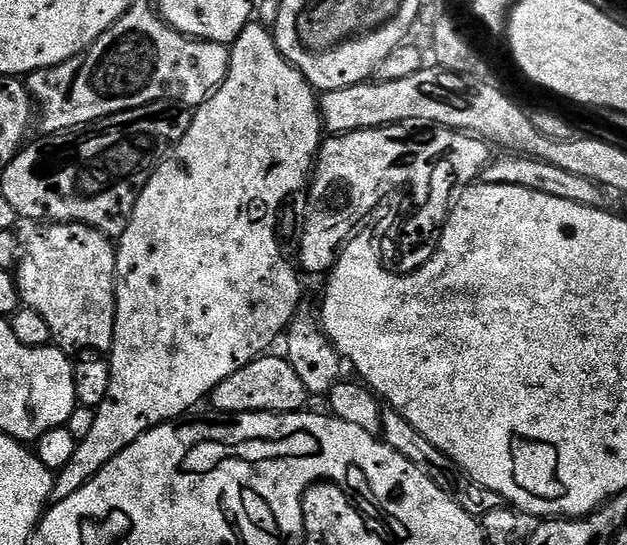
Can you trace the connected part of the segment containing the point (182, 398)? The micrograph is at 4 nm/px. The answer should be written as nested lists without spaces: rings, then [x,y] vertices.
[[[250,24],[243,28],[243,32],[241,35],[238,36],[237,41],[232,43],[230,52],[229,52],[229,71],[227,72],[227,76],[223,80],[223,84],[221,87],[216,90],[215,93],[211,95],[199,107],[193,110],[193,119],[191,120],[191,128],[187,128],[187,136],[183,136],[183,140],[179,140],[179,144],[173,147],[172,150],[169,151],[168,158],[165,161],[161,162],[157,165],[156,172],[153,173],[151,176],[151,180],[147,180],[147,184],[143,188],[143,192],[139,196],[139,200],[135,204],[135,208],[131,212],[131,220],[129,221],[129,226],[126,228],[124,232],[121,233],[121,237],[119,241],[116,243],[115,249],[117,251],[117,284],[116,284],[116,291],[117,291],[117,315],[115,316],[115,328],[113,329],[113,348],[112,350],[108,351],[107,357],[109,359],[109,367],[111,368],[111,388],[107,388],[107,400],[103,400],[103,404],[101,406],[96,407],[97,411],[97,419],[95,420],[94,426],[91,428],[90,434],[87,436],[83,436],[83,440],[77,443],[77,447],[75,448],[74,455],[71,457],[71,460],[67,461],[65,467],[61,470],[56,471],[54,480],[53,480],[53,502],[68,502],[69,498],[72,494],[77,494],[79,492],[79,488],[83,488],[83,484],[87,484],[92,480],[92,478],[98,477],[101,473],[101,469],[107,465],[110,460],[112,460],[115,456],[119,456],[119,452],[123,452],[123,448],[127,448],[132,446],[135,440],[139,440],[140,438],[146,437],[148,435],[149,430],[151,428],[157,427],[160,422],[170,422],[172,423],[174,420],[180,419],[182,416],[188,415],[185,414],[188,412],[192,406],[197,406],[200,404],[201,401],[208,399],[210,395],[213,393],[213,389],[219,384],[223,384],[223,380],[227,380],[227,376],[231,376],[235,372],[239,372],[239,368],[247,368],[247,364],[251,364],[256,360],[256,358],[260,358],[262,356],[268,355],[270,353],[269,350],[273,346],[273,341],[276,340],[277,337],[280,339],[282,335],[286,333],[286,330],[289,329],[290,323],[296,318],[299,314],[299,311],[302,309],[301,306],[301,278],[302,275],[299,273],[298,267],[294,265],[292,261],[291,263],[285,259],[285,254],[281,251],[281,242],[277,239],[277,213],[281,210],[281,205],[284,204],[285,201],[288,200],[289,194],[297,194],[306,189],[307,183],[310,181],[311,175],[313,173],[313,167],[315,165],[315,159],[317,157],[317,152],[321,148],[321,143],[323,141],[323,123],[321,120],[321,104],[319,101],[319,94],[318,91],[314,90],[312,86],[309,85],[309,82],[303,77],[301,73],[293,67],[292,64],[287,61],[286,58],[282,56],[279,52],[279,48],[277,47],[277,41],[273,39],[273,35],[271,33],[270,27],[263,26],[260,24]]]

